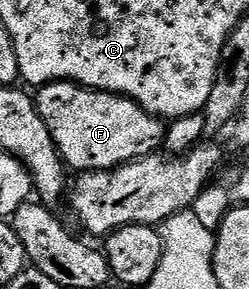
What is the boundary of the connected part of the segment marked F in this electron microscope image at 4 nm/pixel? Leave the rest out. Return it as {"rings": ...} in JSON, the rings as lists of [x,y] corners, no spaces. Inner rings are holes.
{"rings":[[[51,82],[35,91],[34,101],[46,128],[50,128],[60,159],[72,172],[93,174],[99,170],[116,170],[130,162],[153,157],[159,151],[156,149],[166,142],[165,123],[119,94],[89,90],[76,82]]]}

